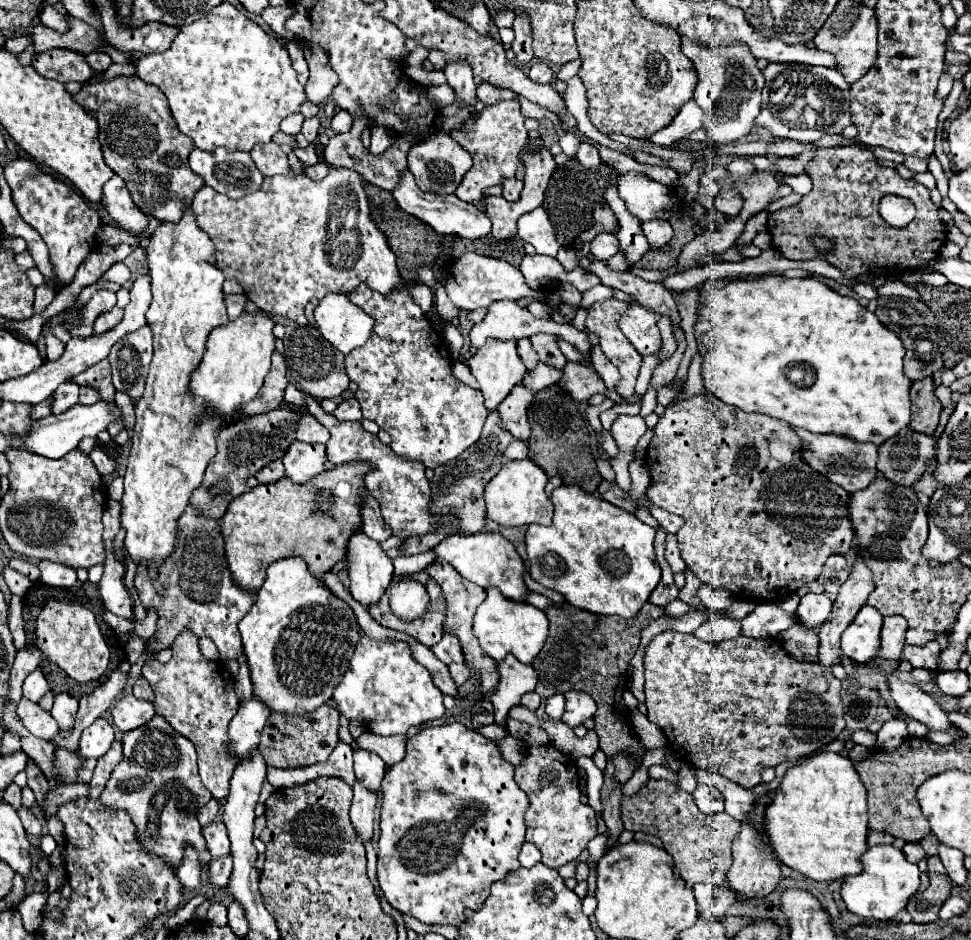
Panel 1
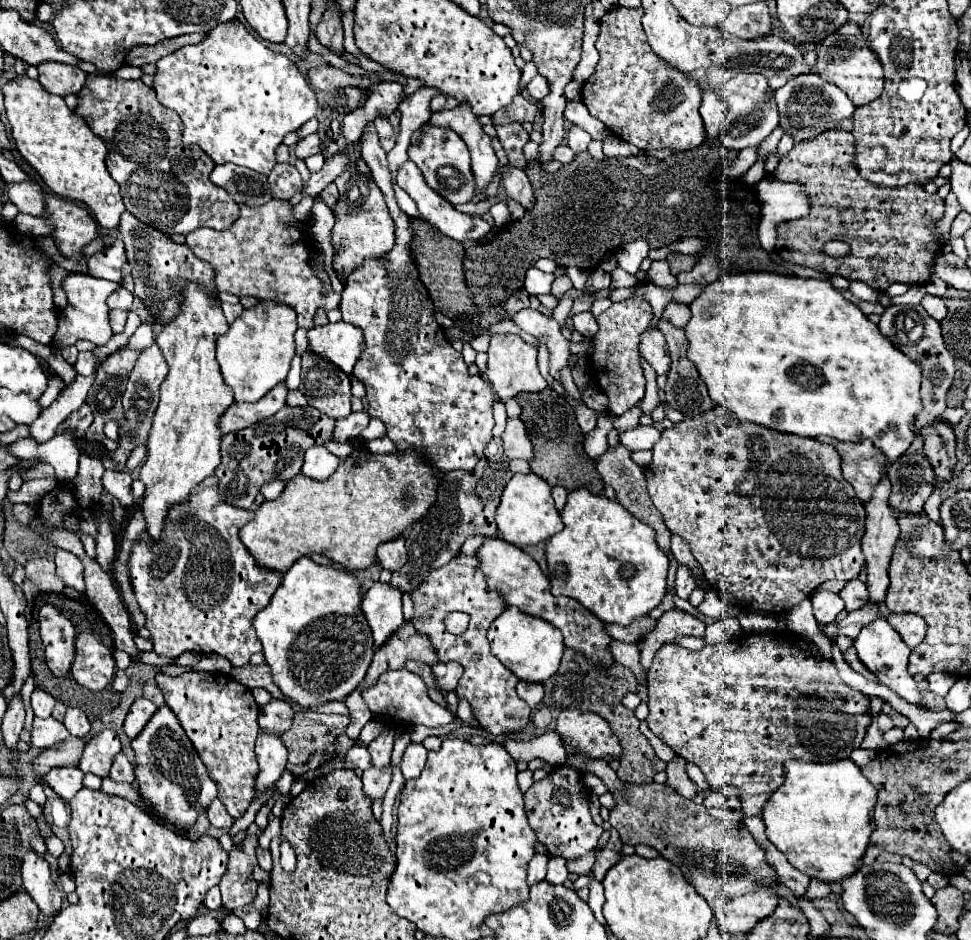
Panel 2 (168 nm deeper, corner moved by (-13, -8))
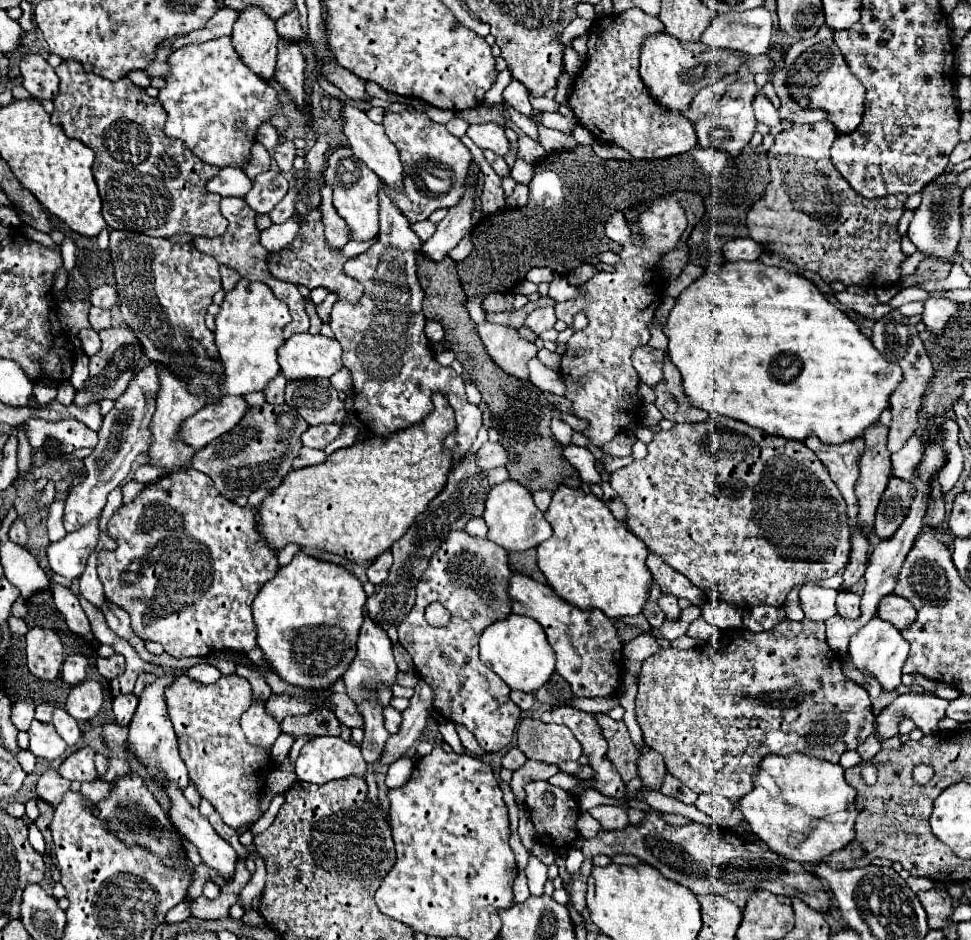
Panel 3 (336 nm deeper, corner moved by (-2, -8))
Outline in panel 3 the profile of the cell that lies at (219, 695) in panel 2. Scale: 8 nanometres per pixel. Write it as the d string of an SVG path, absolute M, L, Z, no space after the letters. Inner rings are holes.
M178 676L164 690L168 714L178 736L180 758L190 772L190 780L200 796L206 798L232 828L256 822L262 816L258 808L260 790L266 774L274 768L272 758L248 744L242 734L240 716L252 704L250 696L250 684L242 676L222 676L214 684L202 684L188 676Z

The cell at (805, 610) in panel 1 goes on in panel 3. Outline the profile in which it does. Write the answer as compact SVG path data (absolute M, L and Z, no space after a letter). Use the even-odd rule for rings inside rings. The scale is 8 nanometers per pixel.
M806 584L800 590L800 606L810 620L828 620L836 616L836 590Z

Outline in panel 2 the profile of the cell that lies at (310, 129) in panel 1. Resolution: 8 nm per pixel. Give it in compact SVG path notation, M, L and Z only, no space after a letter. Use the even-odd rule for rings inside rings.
M309 134L305 138L301 138L295 146L295 156L305 160L311 154L319 154L321 152L321 138L317 134Z

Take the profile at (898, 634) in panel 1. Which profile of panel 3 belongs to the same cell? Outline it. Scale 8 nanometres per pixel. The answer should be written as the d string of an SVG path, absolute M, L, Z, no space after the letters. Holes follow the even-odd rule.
M888 594L886 598L882 598L882 602L878 606L878 618L890 622L894 628L898 628L902 632L906 626L910 626L914 622L916 610L906 598Z

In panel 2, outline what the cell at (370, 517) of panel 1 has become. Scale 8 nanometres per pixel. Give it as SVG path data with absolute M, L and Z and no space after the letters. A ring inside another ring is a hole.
M397 538L391 542L385 542L377 550L377 560L383 566L383 570L395 572L407 562L407 550L405 550L405 540Z

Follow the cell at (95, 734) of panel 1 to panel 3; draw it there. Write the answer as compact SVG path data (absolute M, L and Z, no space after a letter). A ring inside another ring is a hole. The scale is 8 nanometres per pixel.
M84 746L76 752L72 752L58 768L58 772L68 778L68 780L78 780L78 782L90 782L96 780L96 766L94 766L94 756L96 750L90 746Z

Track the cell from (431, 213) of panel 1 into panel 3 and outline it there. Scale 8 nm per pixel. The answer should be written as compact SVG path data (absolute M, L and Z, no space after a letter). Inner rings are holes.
M346 106L342 112L340 112L340 118L344 120L344 134L350 142L350 148L354 152L354 156L358 156L368 168L372 168L390 188L394 190L402 190L402 184L404 182L404 170L402 170L402 162L398 158L398 150L392 146L392 142L386 138L384 130L382 130L382 124L374 124L366 112L358 110L356 106Z

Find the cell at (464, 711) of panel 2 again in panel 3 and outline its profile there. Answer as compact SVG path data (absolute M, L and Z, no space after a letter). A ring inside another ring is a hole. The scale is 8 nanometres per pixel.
M456 724L456 732L458 732L460 740L462 740L462 746L464 746L468 752L474 752L474 754L478 754L478 756L482 756L482 754L484 754L484 750L478 746L478 742L476 742L474 734L472 734L466 726Z

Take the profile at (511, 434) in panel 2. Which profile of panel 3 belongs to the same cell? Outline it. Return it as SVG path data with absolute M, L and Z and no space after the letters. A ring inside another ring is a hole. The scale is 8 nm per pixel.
M486 442L478 450L478 466L490 470L494 466L504 466L508 462L508 452L500 442Z

